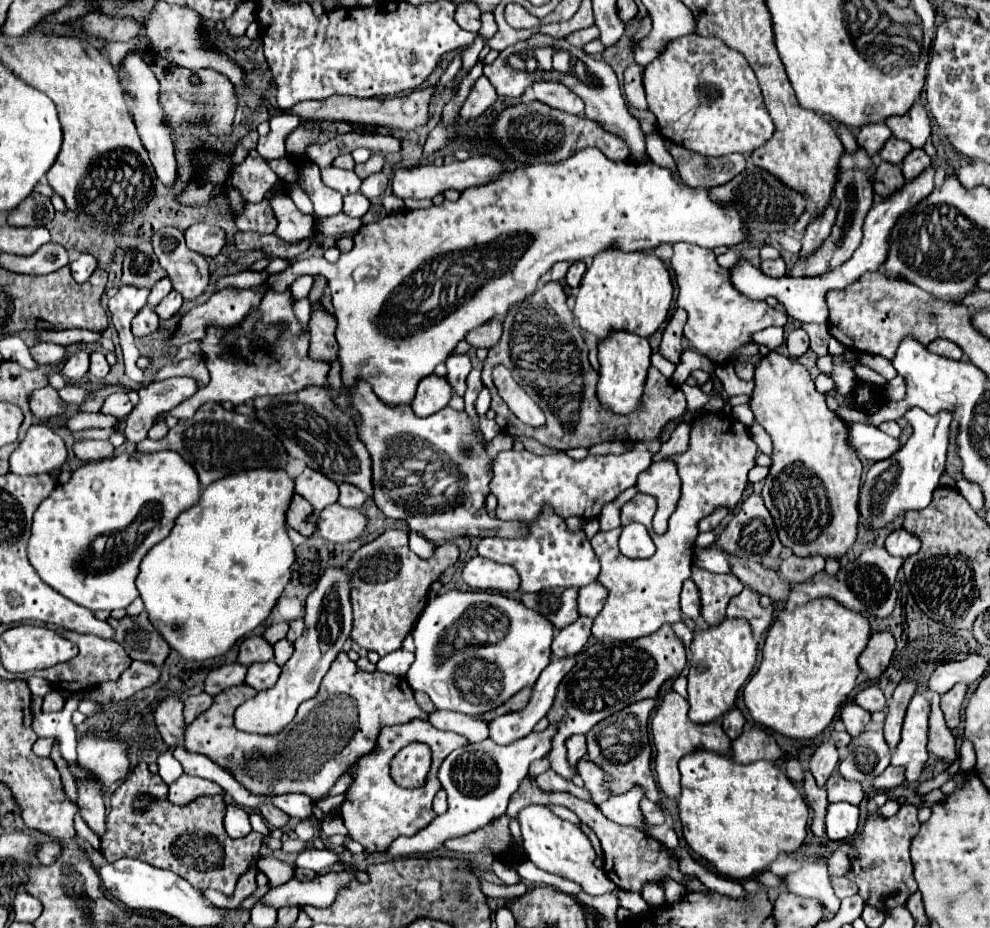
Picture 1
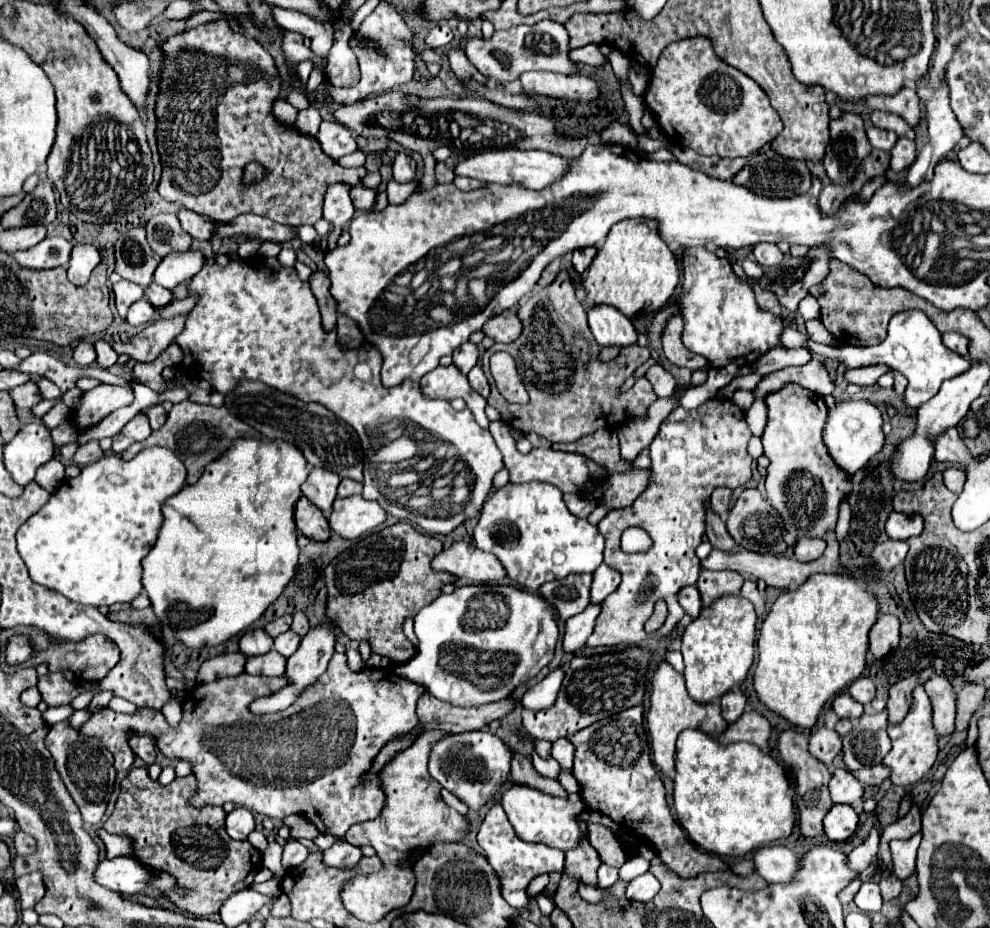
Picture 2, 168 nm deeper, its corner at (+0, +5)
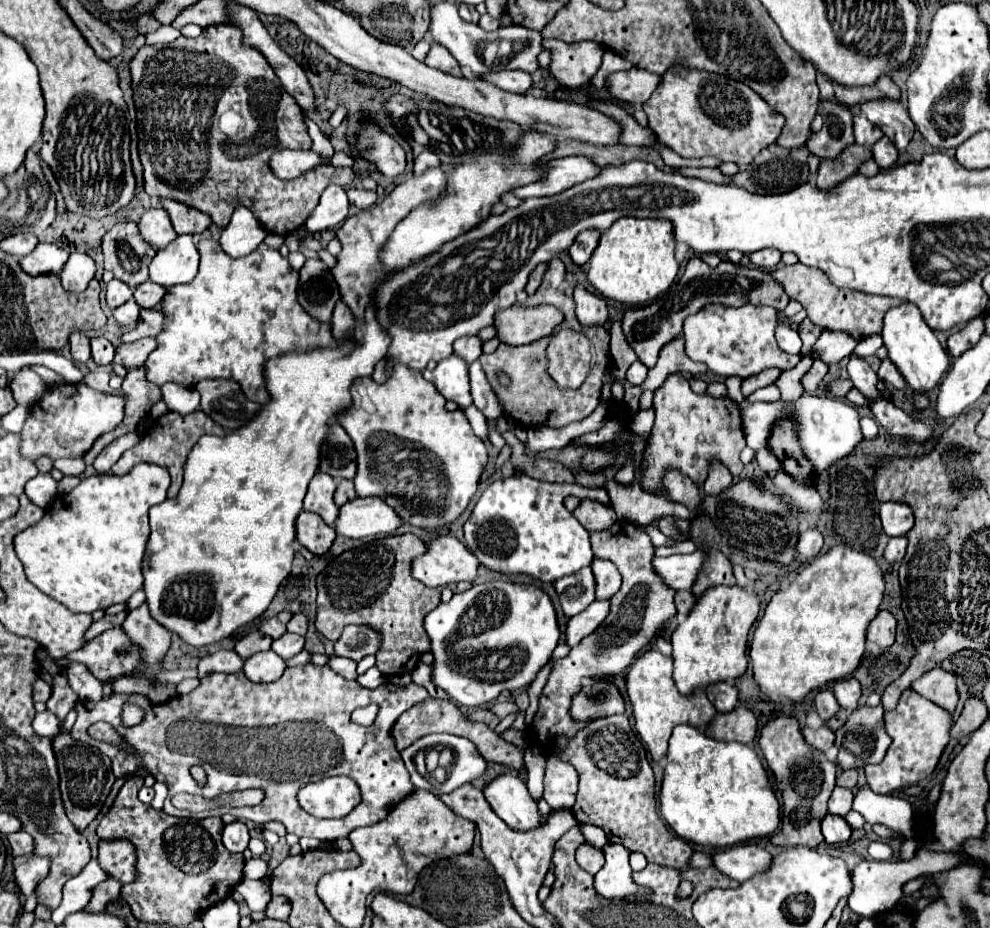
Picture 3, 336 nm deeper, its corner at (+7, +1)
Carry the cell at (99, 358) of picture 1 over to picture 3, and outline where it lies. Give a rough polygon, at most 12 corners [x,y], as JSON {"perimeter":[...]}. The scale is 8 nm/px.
{"perimeter":[[91,338],[95,364],[113,362],[115,346],[107,338]]}

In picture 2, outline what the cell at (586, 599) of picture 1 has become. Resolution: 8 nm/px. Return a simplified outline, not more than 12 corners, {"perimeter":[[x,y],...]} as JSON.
{"perimeter":[[606,564],[594,570],[590,602],[600,604],[620,584]]}

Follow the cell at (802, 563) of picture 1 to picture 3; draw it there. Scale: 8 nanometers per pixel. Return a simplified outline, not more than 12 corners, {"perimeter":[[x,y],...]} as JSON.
{"perimeter":[[809,528],[799,536],[797,552],[815,558],[823,546],[823,534]]}

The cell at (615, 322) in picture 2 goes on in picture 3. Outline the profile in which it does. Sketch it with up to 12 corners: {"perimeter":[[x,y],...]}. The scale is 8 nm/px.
{"perimeter":[[577,284],[573,300],[581,324],[607,322],[603,298]]}

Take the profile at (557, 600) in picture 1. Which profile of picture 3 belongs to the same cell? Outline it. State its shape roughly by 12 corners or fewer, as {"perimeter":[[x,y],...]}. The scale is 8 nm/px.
{"perimeter":[[587,566],[559,578],[555,590],[571,618],[595,600],[595,576]]}

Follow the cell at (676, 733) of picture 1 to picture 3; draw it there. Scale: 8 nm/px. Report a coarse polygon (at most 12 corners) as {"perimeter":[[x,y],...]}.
{"perimeter":[[659,650],[627,672],[635,732],[653,760],[677,724],[707,724],[705,690],[681,694]]}

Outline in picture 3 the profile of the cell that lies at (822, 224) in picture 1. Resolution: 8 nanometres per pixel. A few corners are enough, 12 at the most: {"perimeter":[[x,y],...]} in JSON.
{"perimeter":[[847,146],[837,158],[821,160],[817,186],[831,188],[855,174],[871,152]]}

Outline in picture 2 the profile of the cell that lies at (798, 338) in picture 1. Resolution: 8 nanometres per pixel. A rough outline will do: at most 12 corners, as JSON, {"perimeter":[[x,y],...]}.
{"perimeter":[[808,320],[810,340],[832,346],[836,338],[820,320]]}

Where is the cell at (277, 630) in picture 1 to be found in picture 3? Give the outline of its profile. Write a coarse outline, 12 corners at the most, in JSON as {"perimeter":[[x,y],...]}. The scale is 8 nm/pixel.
{"perimeter":[[279,612],[259,630],[271,638],[281,638],[291,612]]}

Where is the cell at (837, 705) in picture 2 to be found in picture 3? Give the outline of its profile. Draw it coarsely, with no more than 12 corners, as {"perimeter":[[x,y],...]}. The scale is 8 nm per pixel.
{"perimeter":[[829,690],[815,696],[815,710],[827,722],[839,710]]}

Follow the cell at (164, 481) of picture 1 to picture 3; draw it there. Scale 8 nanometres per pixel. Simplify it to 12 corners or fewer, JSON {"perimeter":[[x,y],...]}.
{"perimeter":[[155,464],[95,474],[15,538],[29,582],[73,612],[143,586]]}

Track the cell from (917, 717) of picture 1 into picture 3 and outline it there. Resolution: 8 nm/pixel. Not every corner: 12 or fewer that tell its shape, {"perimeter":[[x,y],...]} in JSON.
{"perimeter":[[905,690],[885,712],[893,742],[863,766],[889,794],[935,770],[953,714]]}

